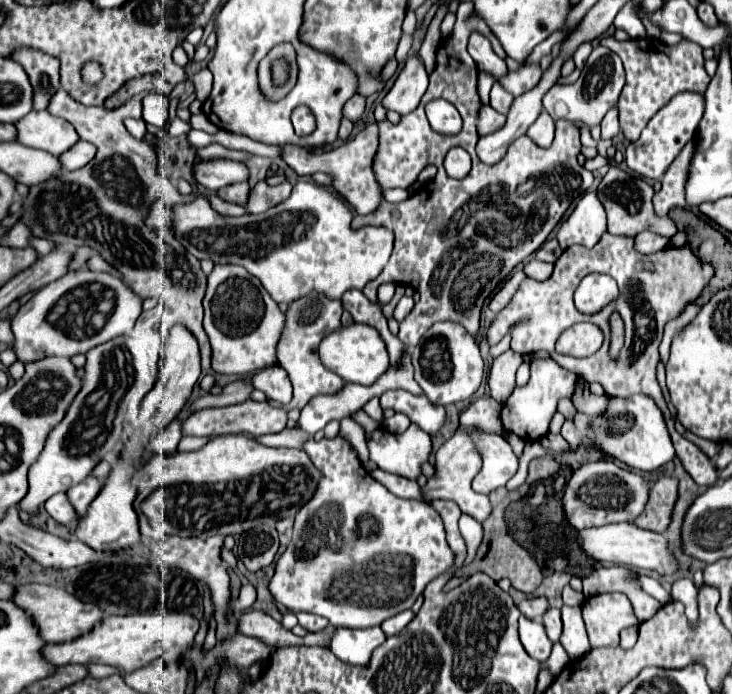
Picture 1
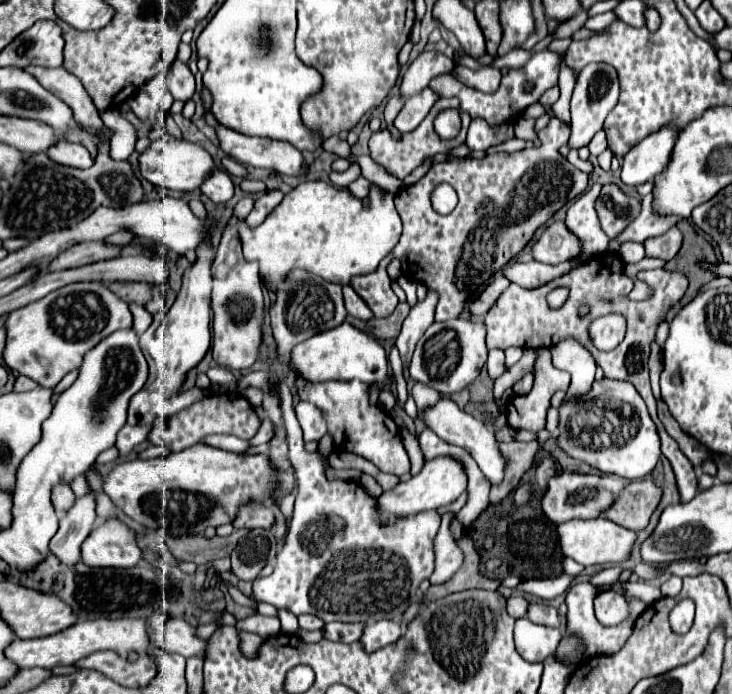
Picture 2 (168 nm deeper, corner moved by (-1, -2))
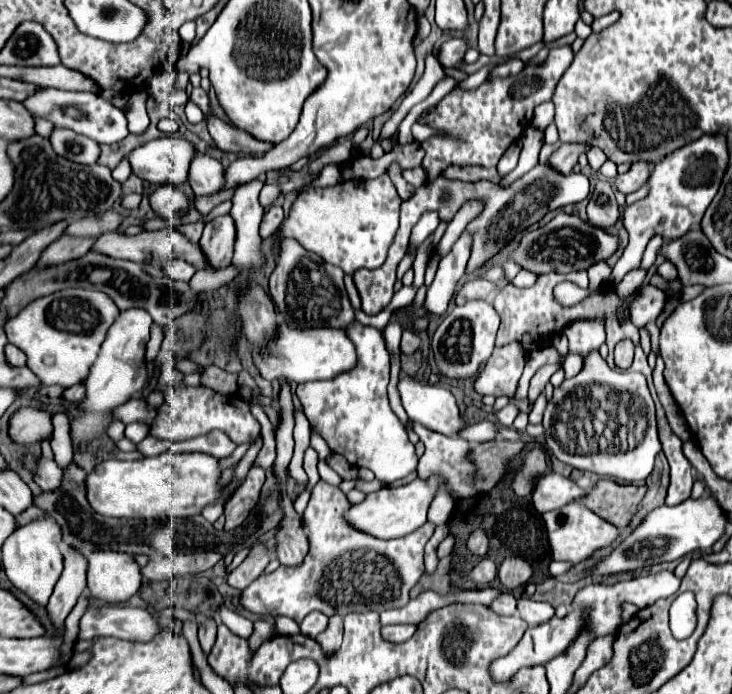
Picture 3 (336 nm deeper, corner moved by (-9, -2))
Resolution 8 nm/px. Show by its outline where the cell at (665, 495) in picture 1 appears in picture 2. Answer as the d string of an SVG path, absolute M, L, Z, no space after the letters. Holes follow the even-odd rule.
M651 478L635 480L619 492L615 504L605 510L603 516L627 530L641 530L649 524L649 516L657 508L659 500L661 488L655 486Z

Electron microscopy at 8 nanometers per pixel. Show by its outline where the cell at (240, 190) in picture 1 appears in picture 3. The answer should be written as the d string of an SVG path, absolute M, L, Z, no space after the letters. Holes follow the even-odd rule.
M195 156L195 162L191 162L189 186L197 196L221 192L225 188L225 168L211 156Z

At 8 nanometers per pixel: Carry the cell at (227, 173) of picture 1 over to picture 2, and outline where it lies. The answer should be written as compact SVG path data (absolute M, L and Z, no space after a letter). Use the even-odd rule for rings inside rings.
M159 138L153 144L147 146L145 152L139 154L139 172L145 180L151 184L163 186L167 190L175 192L191 192L197 190L199 184L205 180L207 174L215 168L209 152L205 152L201 146L187 142L187 140L165 140Z

